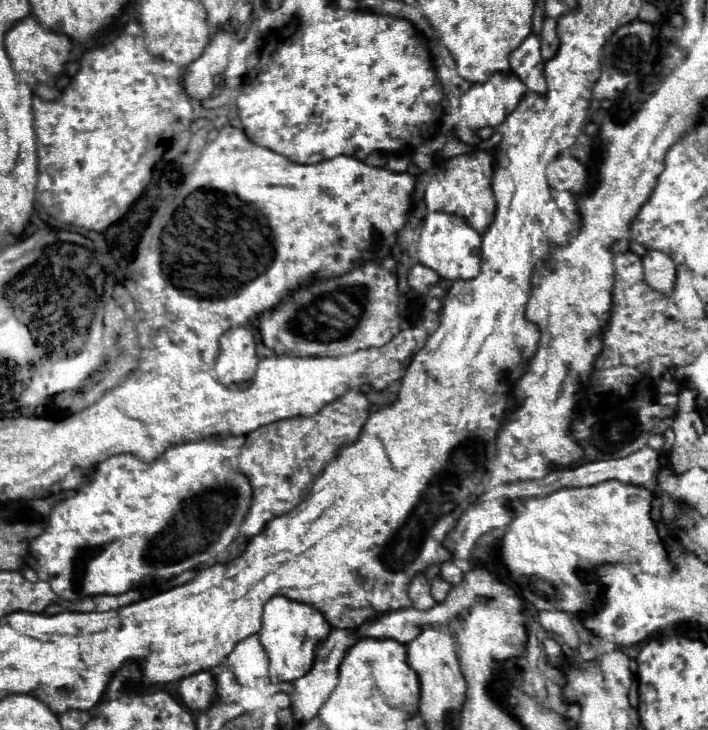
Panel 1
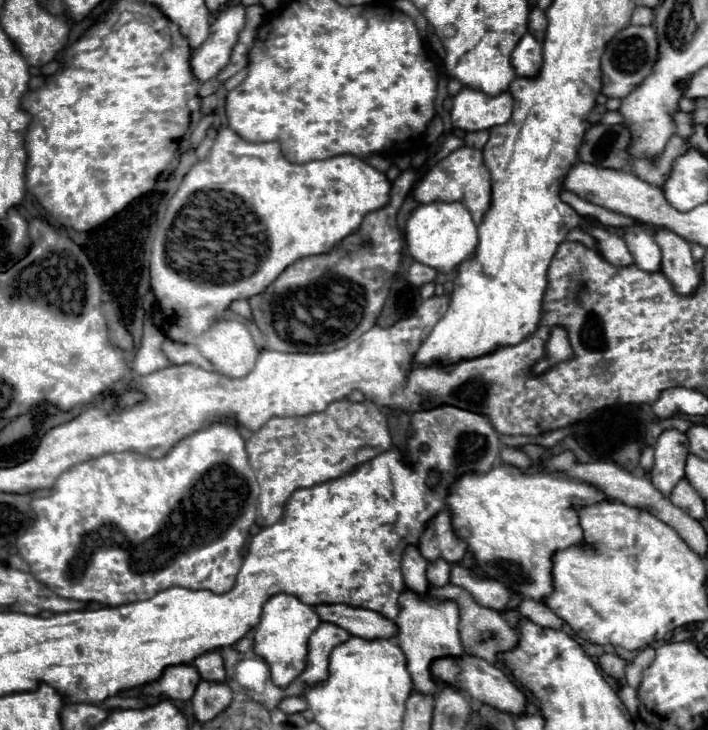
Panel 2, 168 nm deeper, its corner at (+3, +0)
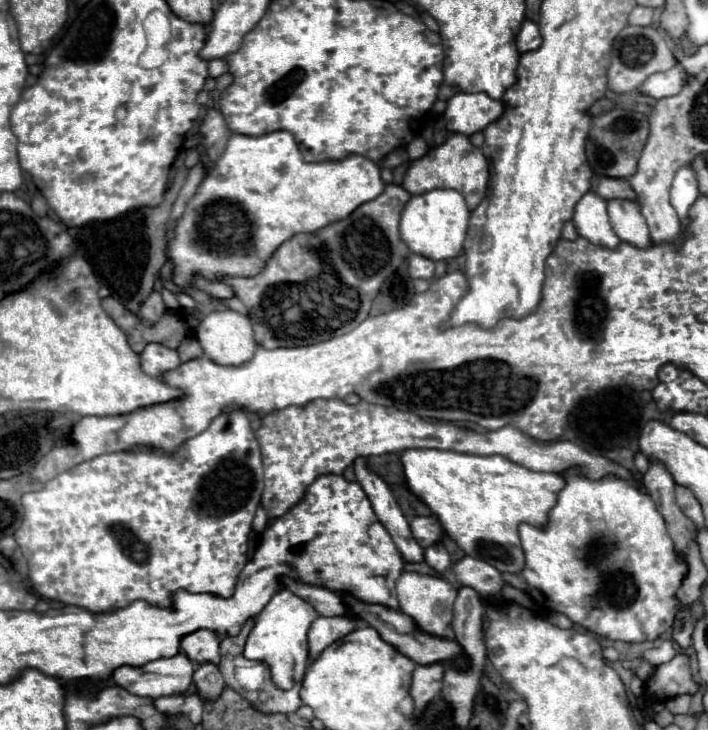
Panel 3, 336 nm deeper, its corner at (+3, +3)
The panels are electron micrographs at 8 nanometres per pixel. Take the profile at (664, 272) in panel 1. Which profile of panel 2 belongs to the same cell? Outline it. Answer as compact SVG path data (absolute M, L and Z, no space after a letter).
M634 223L628 227L622 227L622 239L628 247L628 251L634 257L634 263L644 271L658 271L660 269L660 249L656 241L652 239L652 233L646 225Z

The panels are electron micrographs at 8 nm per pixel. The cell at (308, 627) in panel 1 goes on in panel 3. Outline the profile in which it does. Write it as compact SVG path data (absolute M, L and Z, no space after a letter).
M282 588L278 590L272 600L264 606L264 610L256 616L256 624L246 640L244 656L250 660L260 660L270 666L272 682L288 690L298 680L302 680L306 668L308 668L308 640L306 632L310 624L318 618L318 612L302 598L298 598L294 592Z

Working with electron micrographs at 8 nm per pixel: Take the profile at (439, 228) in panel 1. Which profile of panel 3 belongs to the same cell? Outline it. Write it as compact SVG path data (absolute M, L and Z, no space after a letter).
M430 190L420 196L412 196L400 218L400 236L414 254L422 254L430 260L450 260L462 252L462 242L468 230L470 210L462 194L456 190Z

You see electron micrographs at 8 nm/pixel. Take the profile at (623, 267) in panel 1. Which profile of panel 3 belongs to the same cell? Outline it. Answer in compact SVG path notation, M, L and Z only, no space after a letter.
M594 192L584 194L582 200L576 204L572 222L582 238L598 246L606 246L606 248L620 246L620 238L614 234L610 220L608 220L606 202L598 198Z

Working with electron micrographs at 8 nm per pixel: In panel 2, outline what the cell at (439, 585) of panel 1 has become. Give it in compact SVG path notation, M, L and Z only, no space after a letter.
M436 559L432 563L428 563L428 581L434 587L442 587L450 581L450 563L444 559Z

